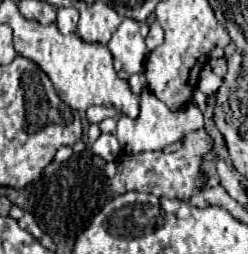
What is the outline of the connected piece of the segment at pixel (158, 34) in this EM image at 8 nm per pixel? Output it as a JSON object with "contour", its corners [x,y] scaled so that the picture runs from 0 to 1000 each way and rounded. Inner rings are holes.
{"contour":[[[621,83],[621,91],[605,98],[605,130],[597,130],[597,146],[589,146],[589,185],[613,201],[613,193],[629,193],[629,185],[653,169],[653,154],[661,154],[661,122],[653,122],[653,106]]]}

